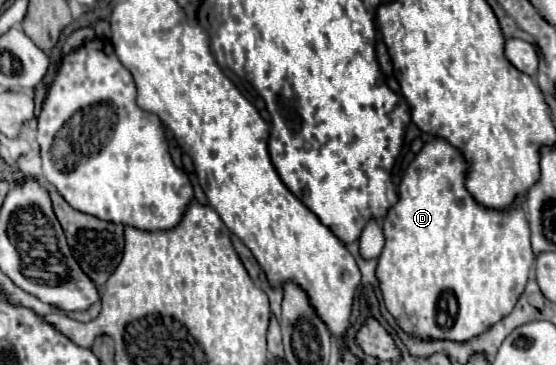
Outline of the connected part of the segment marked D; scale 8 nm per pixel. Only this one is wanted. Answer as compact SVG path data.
M433 139L407 167L399 185L399 201L383 219L385 247L375 275L387 311L407 335L417 339L449 339L467 343L469 339L489 331L491 325L513 311L535 261L521 201L517 199L509 211L493 211L477 205L465 189L465 169L465 159L455 147L445 139Z

